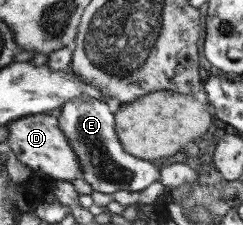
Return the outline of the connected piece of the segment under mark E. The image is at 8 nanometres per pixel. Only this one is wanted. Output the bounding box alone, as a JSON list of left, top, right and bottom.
[58,99,169,194]

